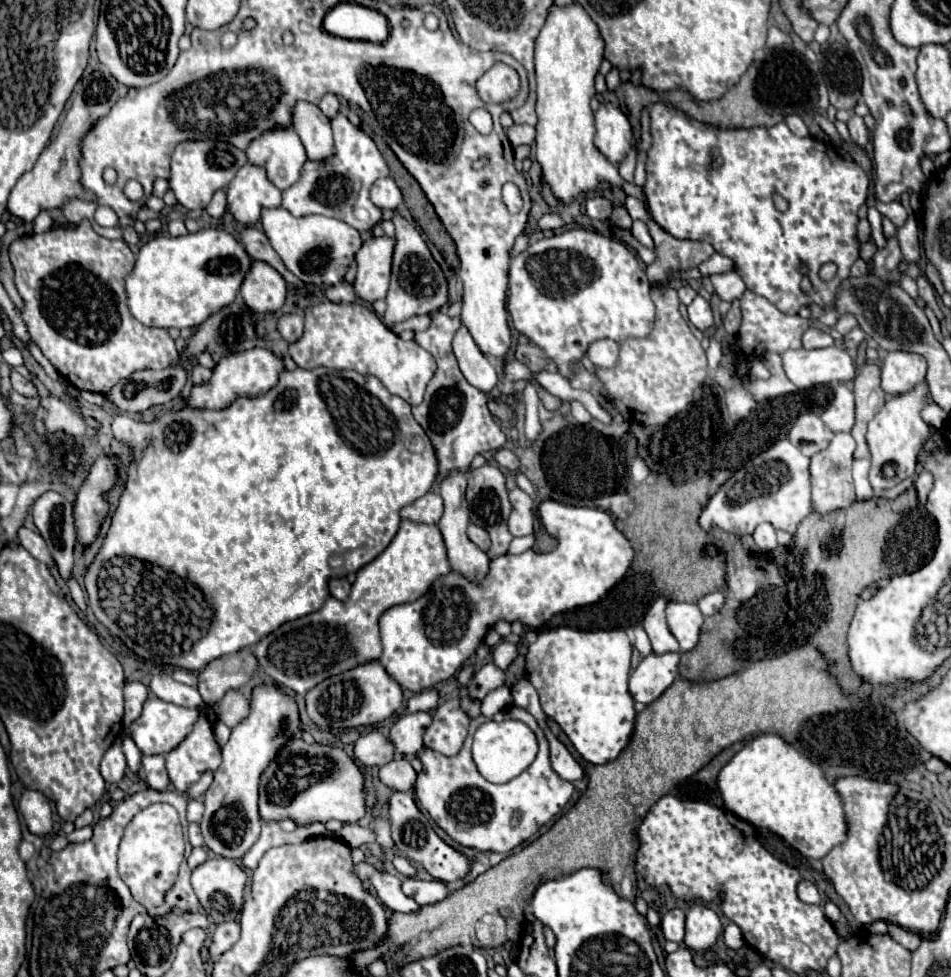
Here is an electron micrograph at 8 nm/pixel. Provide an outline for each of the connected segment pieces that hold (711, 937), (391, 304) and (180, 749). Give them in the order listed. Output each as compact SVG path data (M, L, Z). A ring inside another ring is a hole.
M695 902L687 910L687 924L685 924L685 946L689 950L707 950L717 942L723 926L711 908L705 904Z
M393 216L395 224L395 254L393 254L393 272L391 272L391 286L387 292L387 312L383 322L391 328L395 322L407 320L417 314L431 314L441 310L449 302L447 280L441 266L431 256L423 236L415 226L411 226L403 216Z
M199 720L193 732L167 756L167 772L173 788L181 794L195 784L203 772L215 772L221 764L221 750L213 736L213 724Z

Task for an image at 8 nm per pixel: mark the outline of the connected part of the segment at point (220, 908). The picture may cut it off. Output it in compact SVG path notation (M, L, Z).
M211 858L203 864L199 864L193 874L191 874L191 884L193 890L201 902L201 906L205 908L207 916L211 916L215 922L227 922L227 920L237 920L241 906L243 906L243 888L245 888L247 876L245 870L235 864L233 860L227 858Z

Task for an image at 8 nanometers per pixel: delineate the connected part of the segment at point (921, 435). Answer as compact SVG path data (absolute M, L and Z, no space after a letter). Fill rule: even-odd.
M919 382L915 388L911 388L905 394L893 396L891 400L885 402L885 406L875 414L875 418L869 422L869 430L867 430L867 444L871 450L871 486L875 492L883 490L883 488L891 488L897 482L911 478L917 472L917 456L925 444L925 440L929 438L929 424L921 418L921 410L927 402L929 396L929 388L925 382ZM891 464L895 470L893 478L887 478L883 474L883 466Z

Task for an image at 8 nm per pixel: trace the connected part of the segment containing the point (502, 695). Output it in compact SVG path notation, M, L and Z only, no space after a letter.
M504 685L488 693L487 696L483 698L481 714L486 717L492 717L495 715L495 712L499 712L499 710L510 706L509 704L511 703L508 703L509 691L510 687Z

